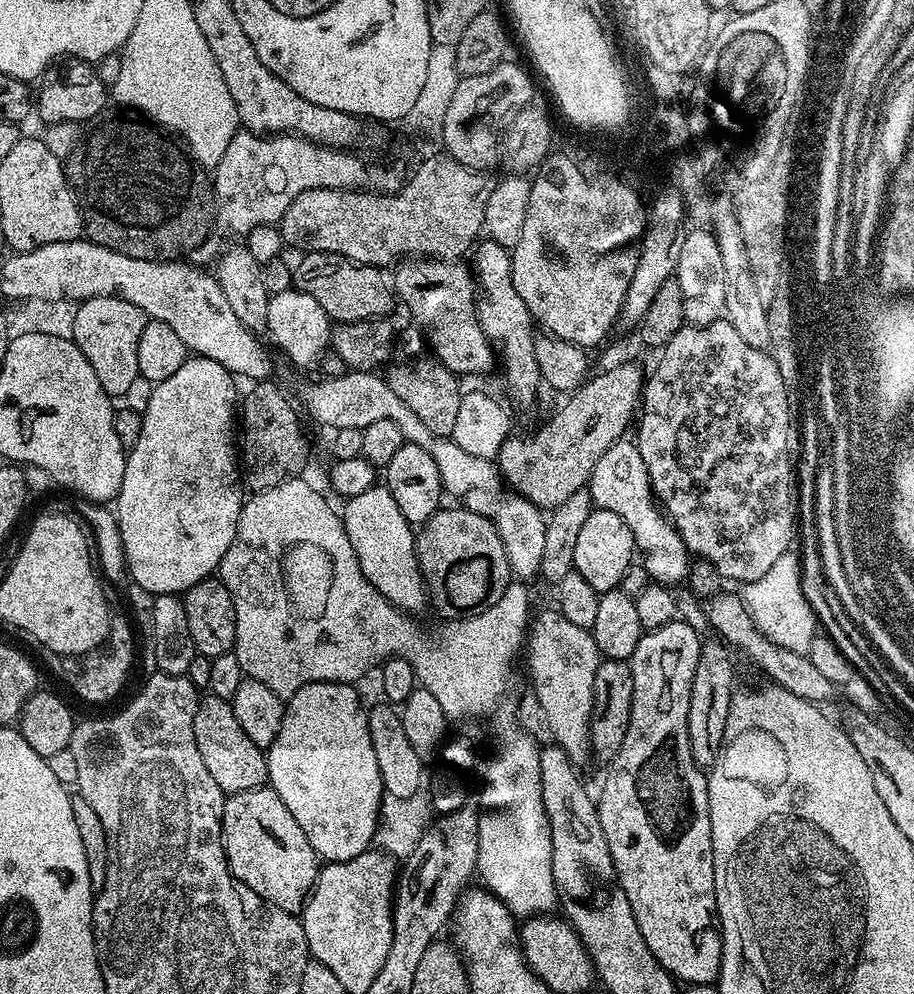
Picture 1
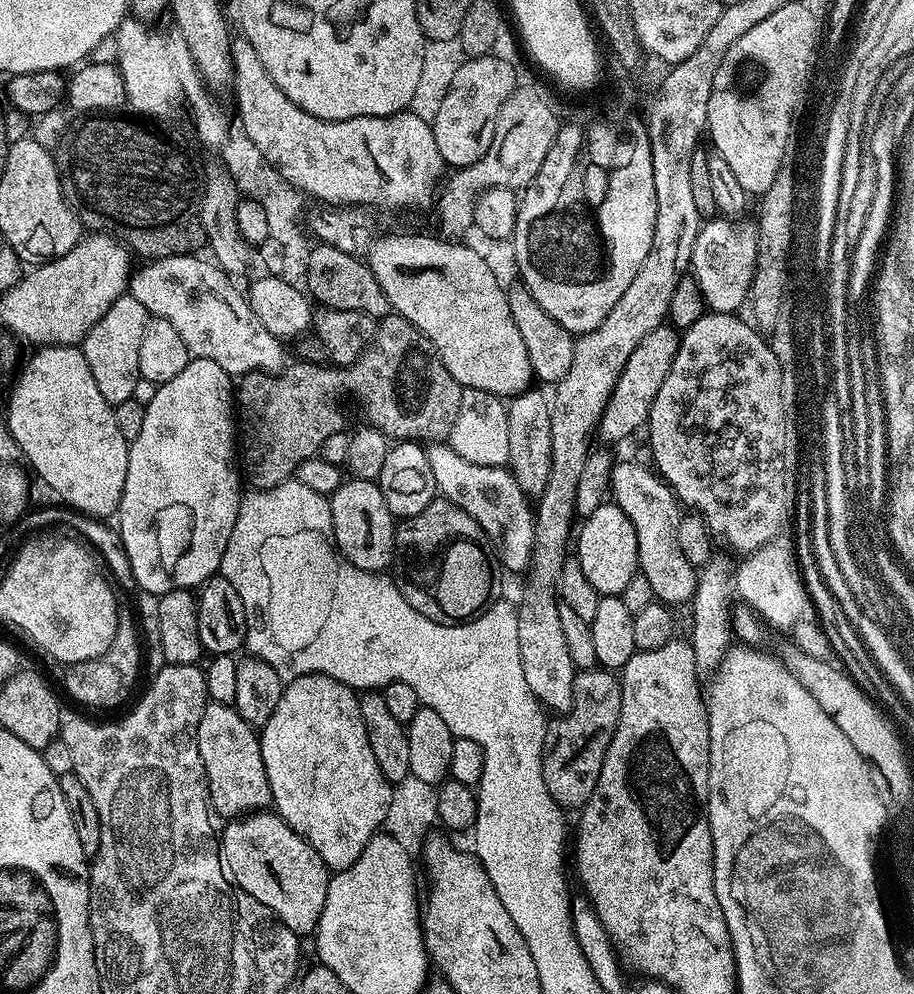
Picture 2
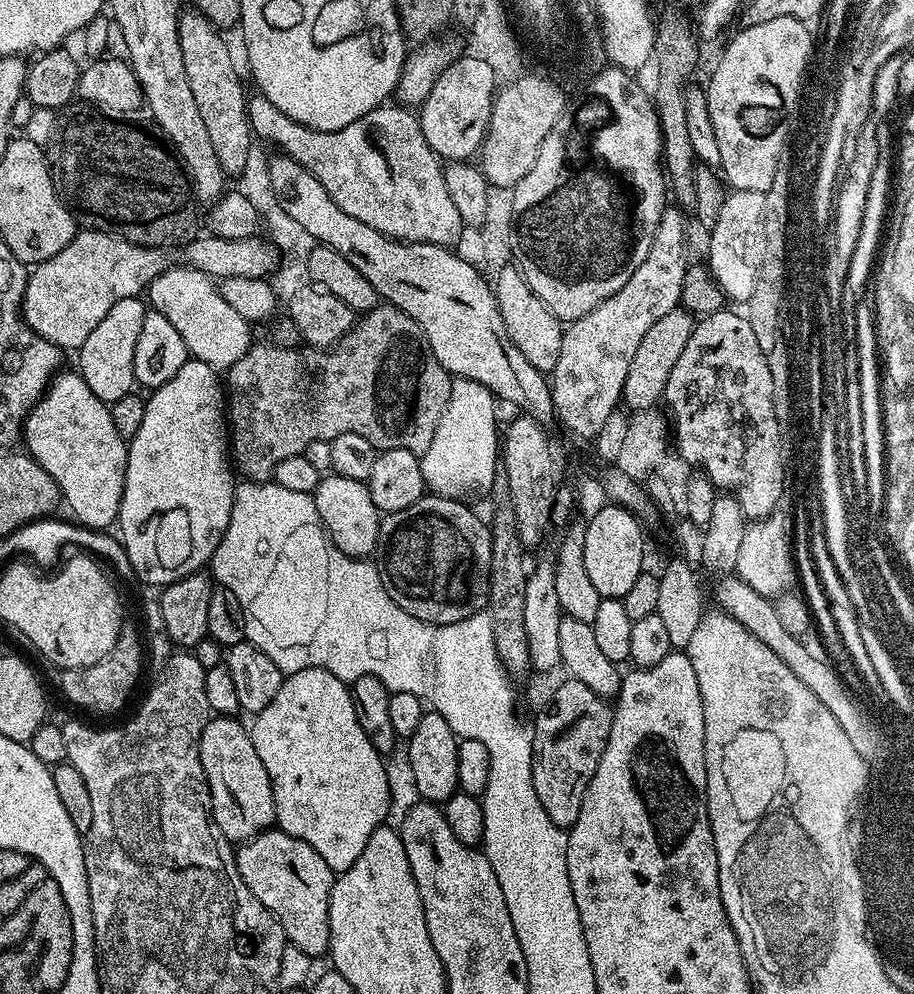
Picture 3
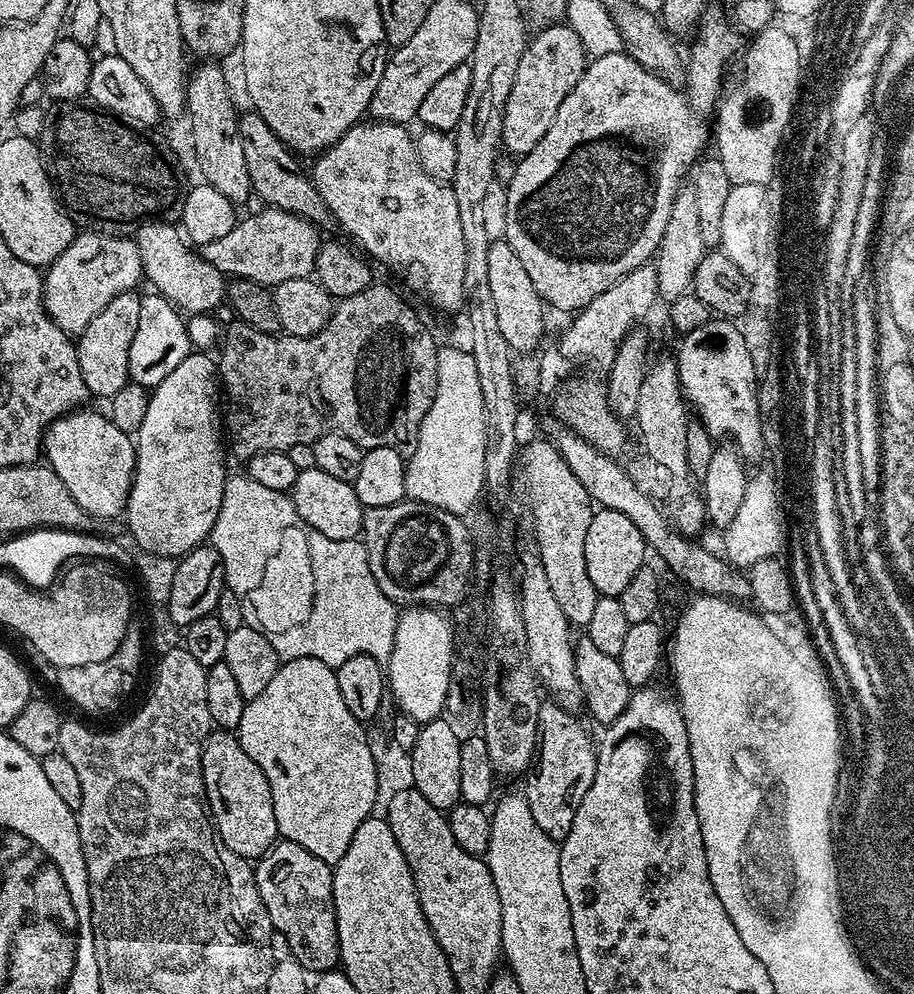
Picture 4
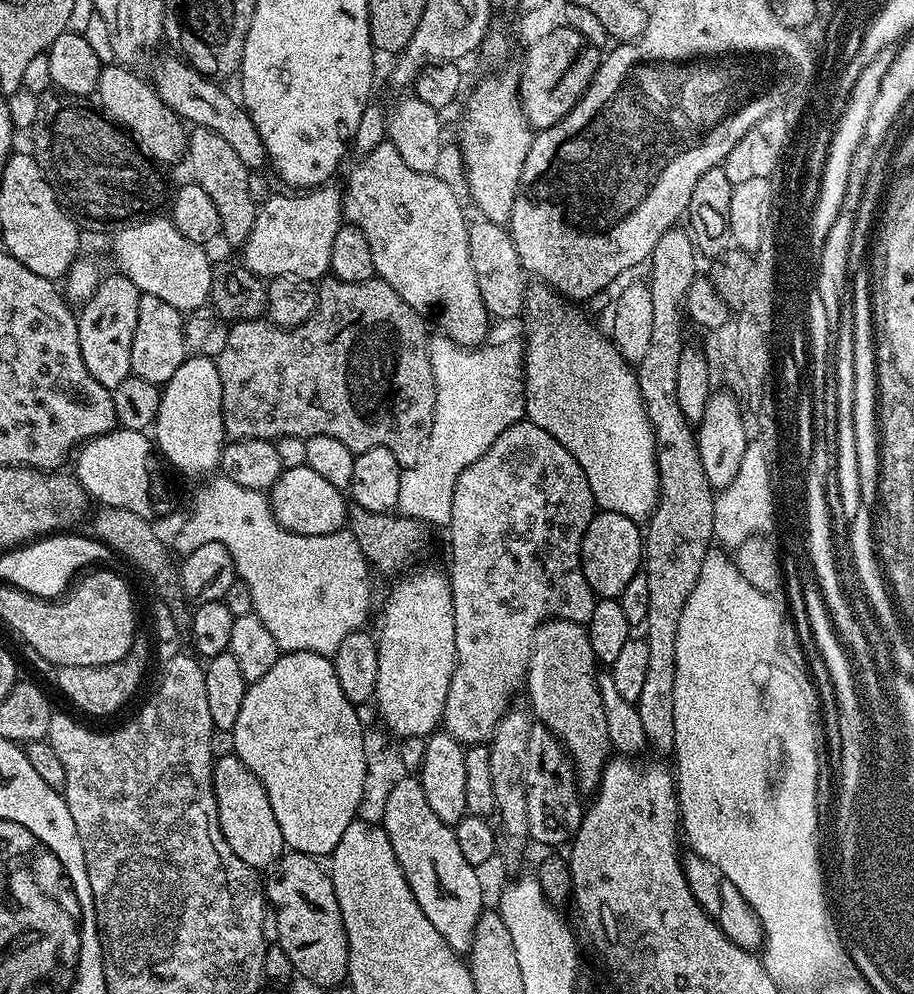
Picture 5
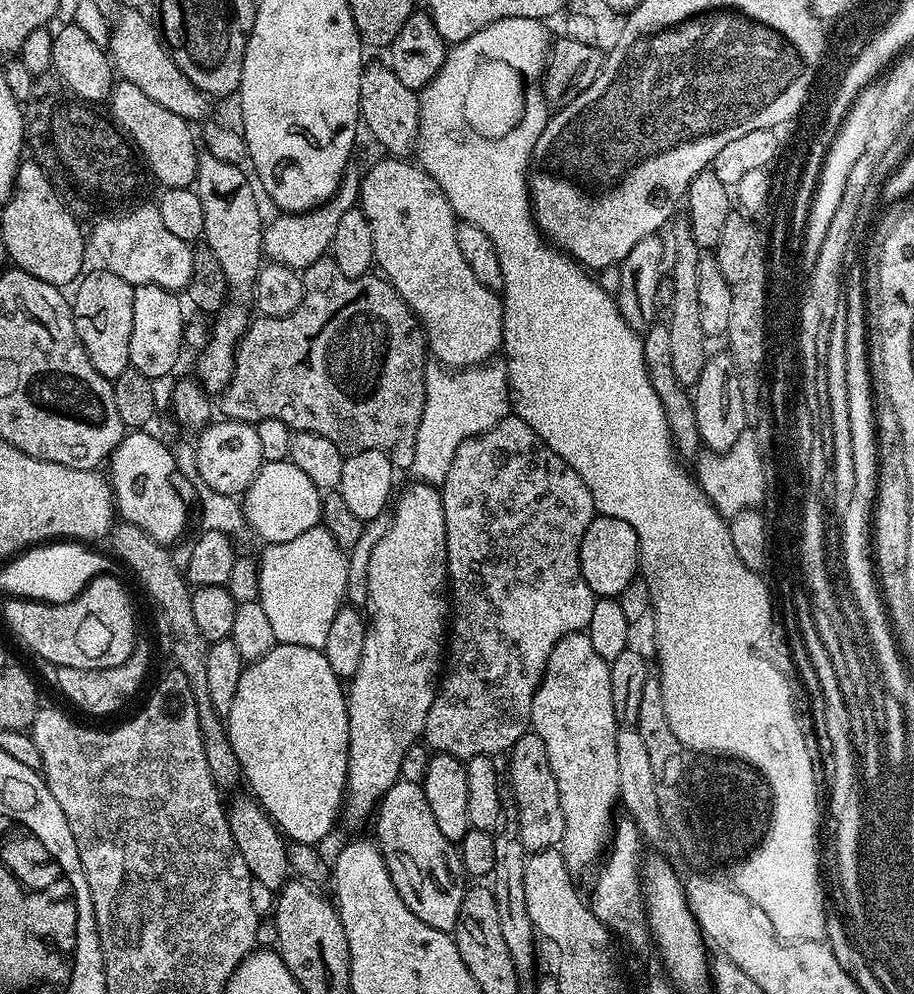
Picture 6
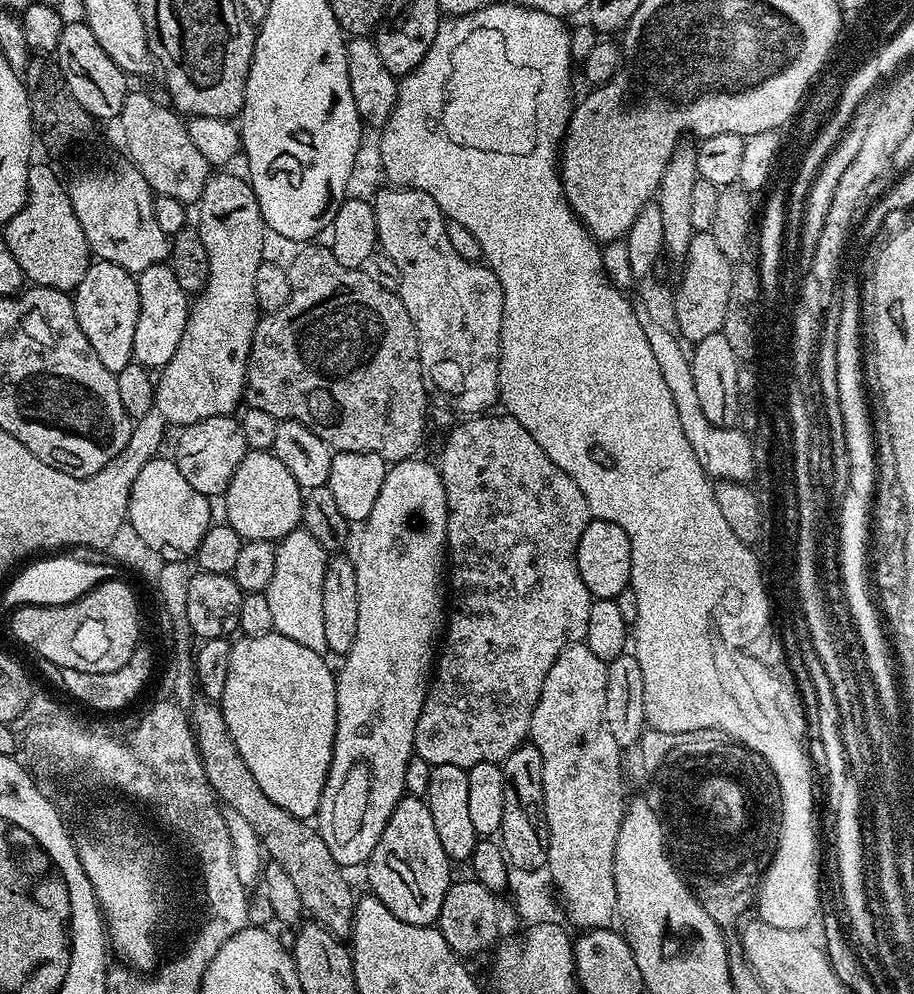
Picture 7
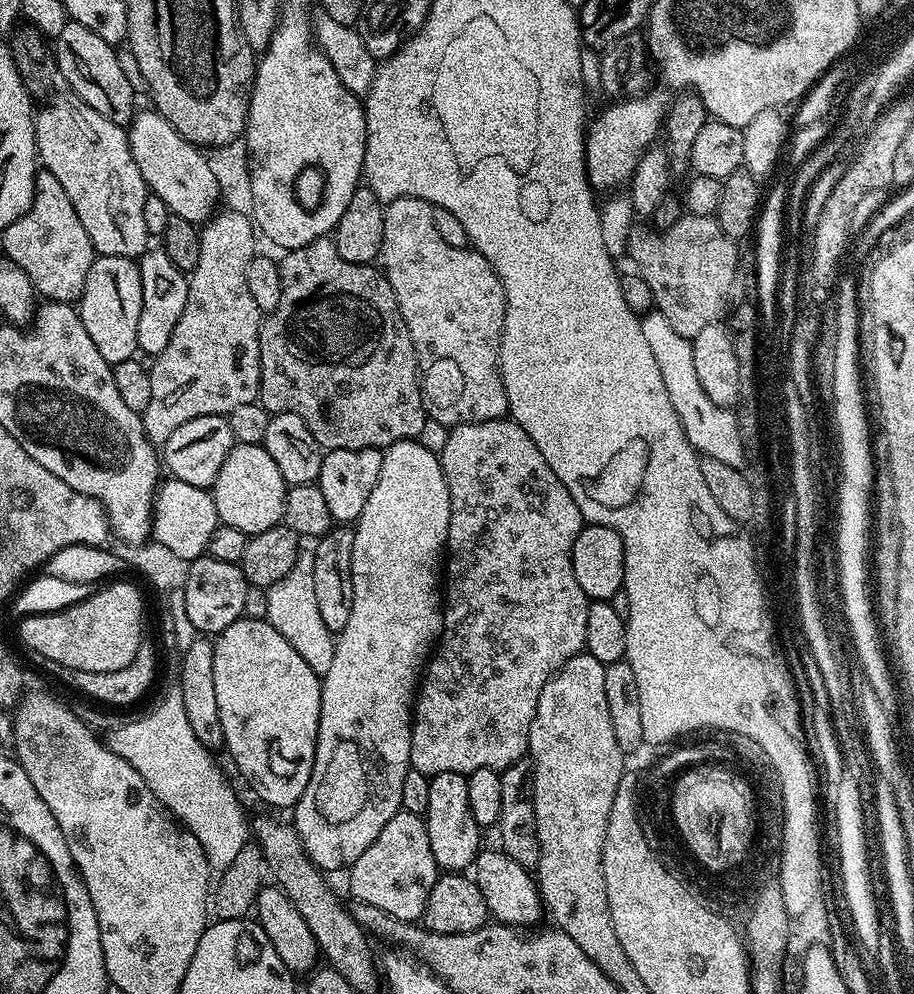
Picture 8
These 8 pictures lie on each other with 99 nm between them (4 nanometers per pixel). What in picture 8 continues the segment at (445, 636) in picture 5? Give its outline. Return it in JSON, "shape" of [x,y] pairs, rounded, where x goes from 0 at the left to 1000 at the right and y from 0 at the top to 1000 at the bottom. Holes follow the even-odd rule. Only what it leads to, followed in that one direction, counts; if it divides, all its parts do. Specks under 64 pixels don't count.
{"shape":[[[458,442],[437,443],[422,452],[418,473],[414,477],[414,485],[409,489],[409,493],[405,493],[405,502],[400,504],[396,517],[387,524],[387,565],[385,566],[387,610],[383,614],[383,622],[379,625],[379,630],[367,641],[365,666],[361,666],[361,674],[352,677],[350,690],[352,706],[350,707],[344,775],[339,775],[339,787],[335,787],[335,795],[330,795],[330,803],[322,811],[322,816],[318,818],[321,821],[317,822],[335,859],[351,875],[359,879],[364,879],[363,877],[370,876],[371,873],[380,874],[385,870],[405,851],[405,847],[409,847],[409,843],[414,843],[414,839],[418,839],[418,831],[422,831],[422,827],[427,827],[427,823],[431,823],[431,819],[439,816],[440,783],[444,783],[449,772],[446,764],[449,763],[449,746],[451,745],[453,705],[457,699],[457,689],[470,663],[470,657],[480,645],[481,635],[486,633],[482,579],[484,560],[488,555],[490,530],[492,529],[492,493],[488,489],[488,481],[484,477],[480,458],[474,452],[472,455],[470,452],[463,451],[460,446]]]}

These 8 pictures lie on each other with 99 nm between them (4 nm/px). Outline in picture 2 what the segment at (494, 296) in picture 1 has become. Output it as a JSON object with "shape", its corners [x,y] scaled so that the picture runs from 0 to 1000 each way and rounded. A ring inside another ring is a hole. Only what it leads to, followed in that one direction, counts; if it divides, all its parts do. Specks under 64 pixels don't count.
{"shape":[[[574,392],[568,398],[561,398],[555,403],[556,420],[554,421],[554,433],[558,433],[558,457],[555,470],[567,489],[579,500],[590,500],[597,489],[597,481],[602,481],[602,469],[604,468],[604,412],[602,402],[591,394]]]}

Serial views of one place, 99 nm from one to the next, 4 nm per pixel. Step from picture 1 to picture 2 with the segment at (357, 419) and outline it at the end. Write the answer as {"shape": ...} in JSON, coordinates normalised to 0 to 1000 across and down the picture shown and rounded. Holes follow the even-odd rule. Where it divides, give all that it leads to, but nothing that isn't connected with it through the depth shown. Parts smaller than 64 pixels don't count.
{"shape":[[[488,445],[469,446],[465,450],[465,455],[480,498],[509,513],[510,517],[527,529],[548,570],[555,576],[556,574],[574,576],[582,566],[583,549],[586,544],[585,514],[577,496],[567,489],[559,474],[549,469],[525,469],[512,465]]]}

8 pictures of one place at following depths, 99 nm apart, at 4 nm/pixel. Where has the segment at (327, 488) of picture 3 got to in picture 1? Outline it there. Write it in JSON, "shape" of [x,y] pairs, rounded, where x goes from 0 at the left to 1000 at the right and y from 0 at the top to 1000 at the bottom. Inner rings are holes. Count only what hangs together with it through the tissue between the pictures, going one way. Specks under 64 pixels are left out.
{"shape":[[[412,489],[399,493],[396,497],[387,497],[375,504],[374,522],[379,533],[379,547],[389,558],[388,570],[403,582],[403,589],[410,596],[418,598],[439,617],[460,616],[469,611],[468,595],[464,593],[464,584],[460,580],[460,570],[455,560],[455,540],[452,528],[440,521],[440,513],[435,513],[435,505],[431,505],[431,497],[422,489]]]}

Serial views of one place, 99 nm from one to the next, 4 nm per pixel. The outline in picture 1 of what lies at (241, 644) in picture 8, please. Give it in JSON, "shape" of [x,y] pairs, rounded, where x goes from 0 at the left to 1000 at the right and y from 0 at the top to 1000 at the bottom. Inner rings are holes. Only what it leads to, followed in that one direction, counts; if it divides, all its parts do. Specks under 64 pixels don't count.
{"shape":[[[360,684],[330,690],[330,694],[326,694],[322,699],[314,701],[309,730],[304,734],[304,742],[300,742],[298,749],[291,754],[293,789],[304,799],[304,803],[309,803],[309,807],[313,807],[313,815],[317,815],[317,819],[322,819],[322,827],[326,827],[326,831],[330,831],[330,839],[335,839],[335,847],[339,847],[339,851],[344,851],[344,855],[351,866],[364,869],[379,867],[383,863],[392,863],[392,859],[402,857],[408,852],[407,843],[410,839],[412,842],[414,828],[418,823],[418,806],[422,801],[420,788],[414,775],[414,766],[409,763],[409,746],[405,746],[403,717],[399,709],[394,709],[394,700],[388,696],[389,694],[386,689],[367,688]]]}

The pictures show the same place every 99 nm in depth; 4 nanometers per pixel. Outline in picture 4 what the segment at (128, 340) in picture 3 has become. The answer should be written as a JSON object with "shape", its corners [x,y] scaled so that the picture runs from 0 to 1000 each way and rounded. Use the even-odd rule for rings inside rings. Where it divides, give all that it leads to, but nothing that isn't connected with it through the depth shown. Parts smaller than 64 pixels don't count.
{"shape":[[[148,293],[129,296],[100,320],[98,326],[82,343],[85,372],[90,372],[90,384],[94,384],[102,399],[120,400],[142,384],[142,348],[147,345],[147,335],[151,333],[152,313],[153,298]]]}

